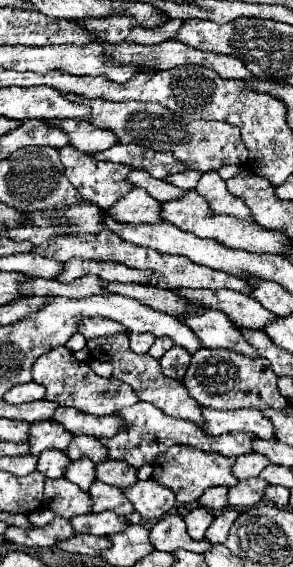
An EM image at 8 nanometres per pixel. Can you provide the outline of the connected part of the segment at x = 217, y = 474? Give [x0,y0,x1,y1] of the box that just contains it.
[153,444,239,504]

